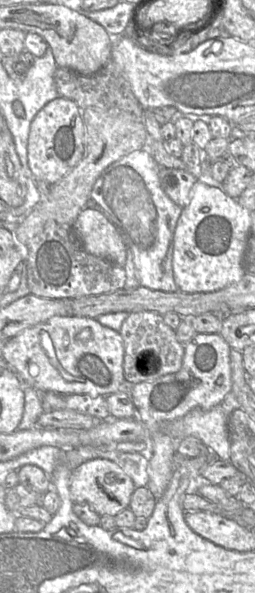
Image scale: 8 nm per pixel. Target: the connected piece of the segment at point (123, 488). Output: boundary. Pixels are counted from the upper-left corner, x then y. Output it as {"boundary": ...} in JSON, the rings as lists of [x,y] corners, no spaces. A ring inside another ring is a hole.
{"boundary":[[[96,458],[89,460],[73,470],[70,494],[74,504],[86,503],[98,515],[115,517],[129,508],[135,490],[132,479],[114,462]]]}

